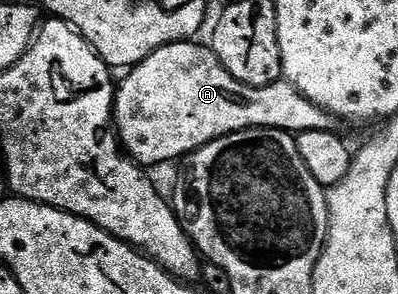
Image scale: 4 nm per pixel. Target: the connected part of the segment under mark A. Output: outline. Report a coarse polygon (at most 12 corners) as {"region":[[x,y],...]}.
{"region":[[162,46],[114,91],[123,151],[177,163],[257,126],[331,129],[292,83]]}

